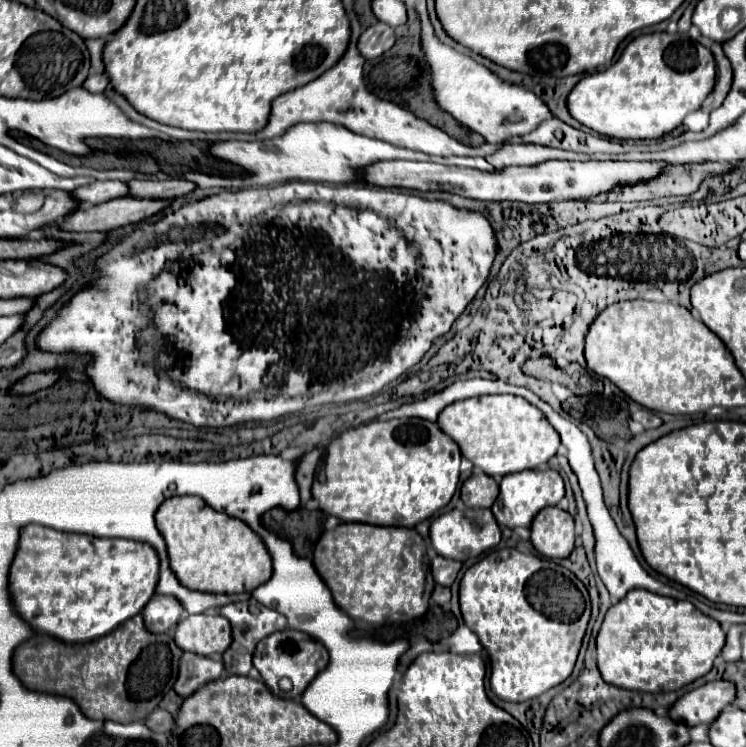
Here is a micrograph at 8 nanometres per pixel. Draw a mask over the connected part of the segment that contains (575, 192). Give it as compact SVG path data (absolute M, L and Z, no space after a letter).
M549 160L537 166L511 166L497 172L481 172L473 168L459 166L441 166L431 162L379 162L367 168L365 180L369 184L381 188L405 188L419 192L451 192L473 200L483 202L555 202L555 200L571 200L571 198L589 198L601 192L607 192L615 184L627 184L637 180L647 180L651 176L659 176L663 162L565 162L565 160Z

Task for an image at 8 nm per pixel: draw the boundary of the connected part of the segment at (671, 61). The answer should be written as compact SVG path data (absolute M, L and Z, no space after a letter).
M653 32L641 34L627 44L621 58L603 72L585 76L569 94L567 104L569 112L587 128L611 136L611 138L635 138L635 140L651 140L661 138L683 124L683 118L695 110L699 110L705 98L715 88L715 58L709 48L699 42L693 42L685 34L667 34Z

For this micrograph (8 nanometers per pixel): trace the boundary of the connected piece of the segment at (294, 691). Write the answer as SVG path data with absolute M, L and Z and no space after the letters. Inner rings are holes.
M285 628L285 630L279 630L279 632L273 632L271 636L263 638L259 644L257 644L257 650L253 654L253 666L261 672L263 680L267 682L267 686L271 688L271 692L275 692L275 696L283 696L283 698L299 698L303 694L303 690L311 684L311 680L323 672L329 664L329 652L327 648L307 636L305 632L299 632L299 630L293 630L293 628ZM281 678L289 678L293 688L289 692L281 690L279 688L279 680Z

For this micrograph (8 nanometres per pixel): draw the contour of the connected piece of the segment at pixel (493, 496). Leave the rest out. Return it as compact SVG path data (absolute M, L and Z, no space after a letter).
M473 474L461 488L461 500L469 508L491 508L499 496L499 484L487 474Z

